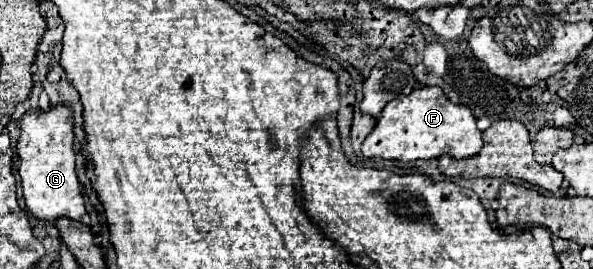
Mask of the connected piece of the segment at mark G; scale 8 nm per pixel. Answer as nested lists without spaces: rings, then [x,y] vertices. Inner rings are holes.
[[[52,106],[48,112],[42,112],[42,110],[26,112],[20,122],[20,138],[16,142],[16,152],[18,152],[18,160],[20,160],[18,172],[22,178],[26,210],[36,220],[44,220],[44,222],[56,222],[60,218],[82,220],[82,216],[86,214],[86,202],[82,196],[82,184],[78,182],[78,174],[76,174],[74,116],[72,116],[72,112],[66,106]]]

